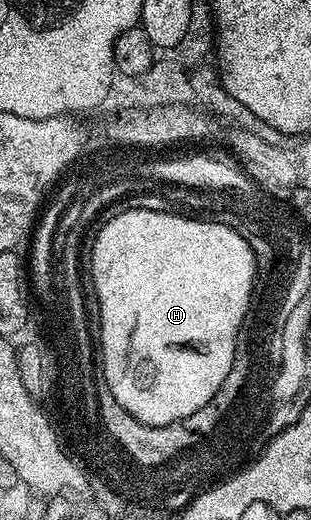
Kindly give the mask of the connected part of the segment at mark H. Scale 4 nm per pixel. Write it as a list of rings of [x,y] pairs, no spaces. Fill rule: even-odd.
[[[131,209],[121,216],[120,220],[112,220],[109,227],[101,230],[99,244],[93,250],[94,273],[99,280],[99,297],[101,298],[101,344],[103,346],[103,381],[109,386],[113,398],[125,410],[141,423],[151,427],[165,427],[186,421],[195,411],[203,406],[215,394],[225,376],[233,366],[235,340],[238,338],[239,327],[246,318],[246,310],[250,304],[251,287],[255,280],[254,254],[247,245],[245,238],[230,227],[210,220],[190,220],[187,214],[169,212],[150,212],[147,209]]]

